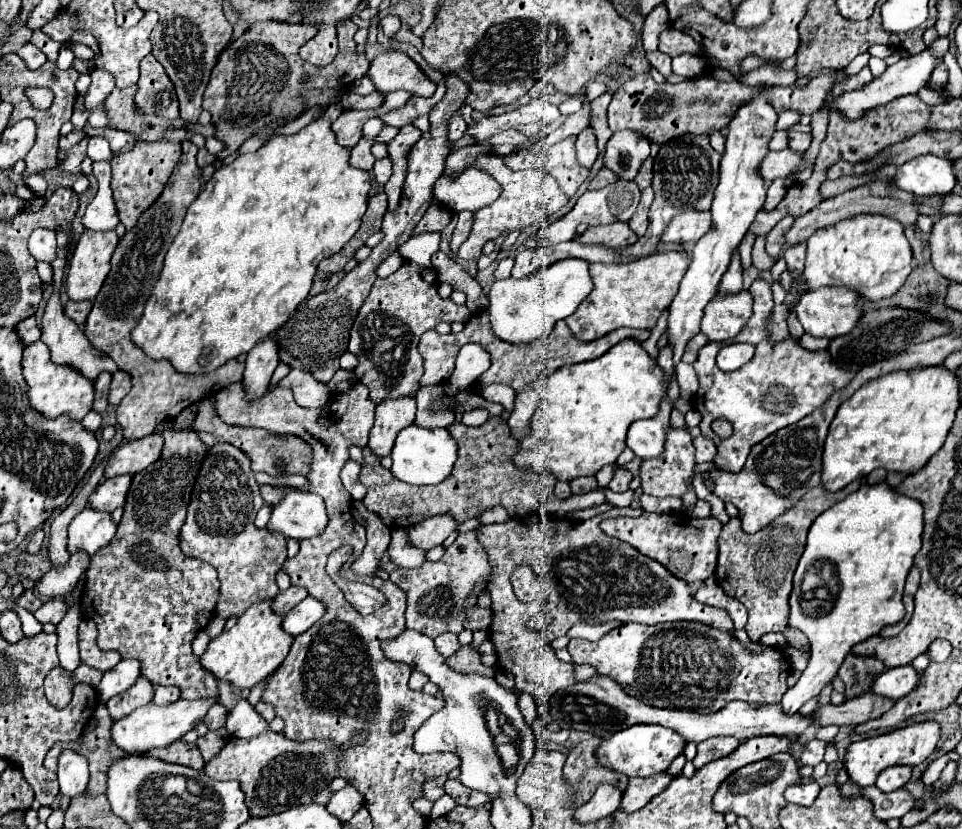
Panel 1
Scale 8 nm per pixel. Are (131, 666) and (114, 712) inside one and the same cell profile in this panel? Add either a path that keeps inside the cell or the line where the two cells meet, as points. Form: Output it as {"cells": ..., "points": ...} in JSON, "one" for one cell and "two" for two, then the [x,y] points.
{"cells":"two","points":[[106,704],[113,696],[131,688],[141,675]]}

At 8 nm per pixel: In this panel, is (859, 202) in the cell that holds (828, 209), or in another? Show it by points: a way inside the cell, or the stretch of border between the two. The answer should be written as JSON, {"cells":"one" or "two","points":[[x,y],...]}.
{"cells":"one","points":[[843,202]]}

